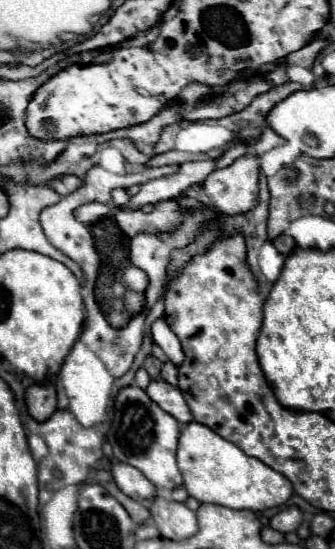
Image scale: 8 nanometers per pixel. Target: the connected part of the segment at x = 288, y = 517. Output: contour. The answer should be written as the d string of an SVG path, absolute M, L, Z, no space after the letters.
M289 507L273 515L269 525L279 533L291 533L291 531L297 531L297 527L301 525L301 519L303 519L301 511L297 507Z

